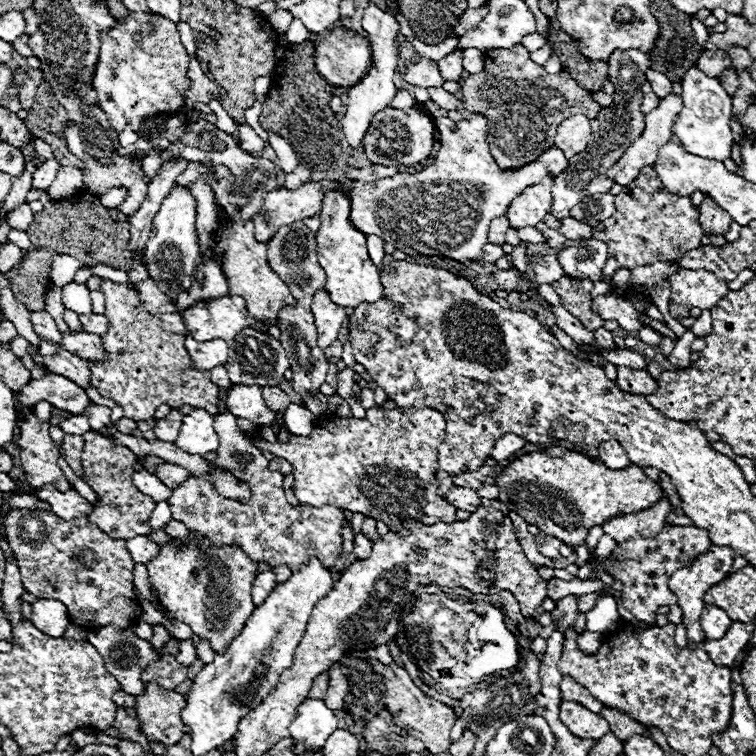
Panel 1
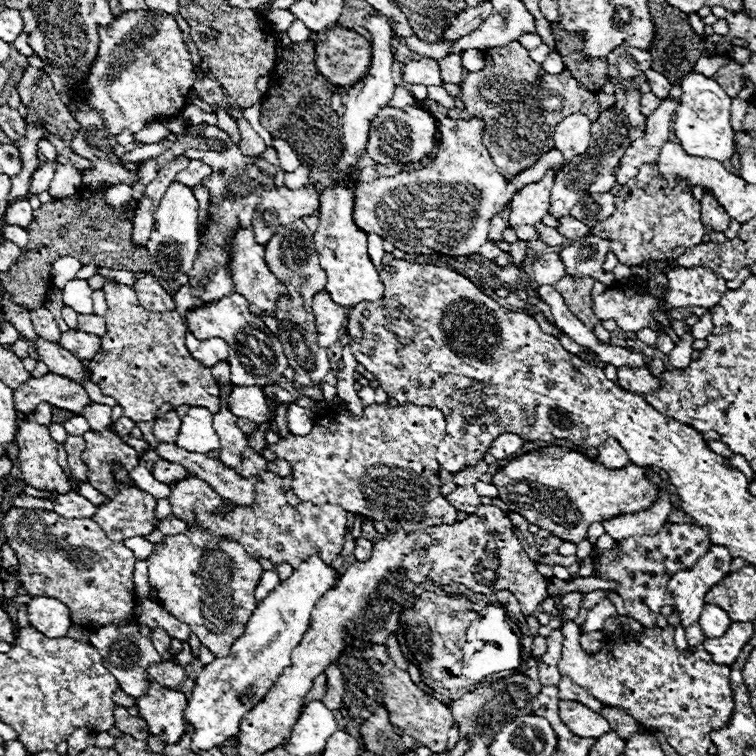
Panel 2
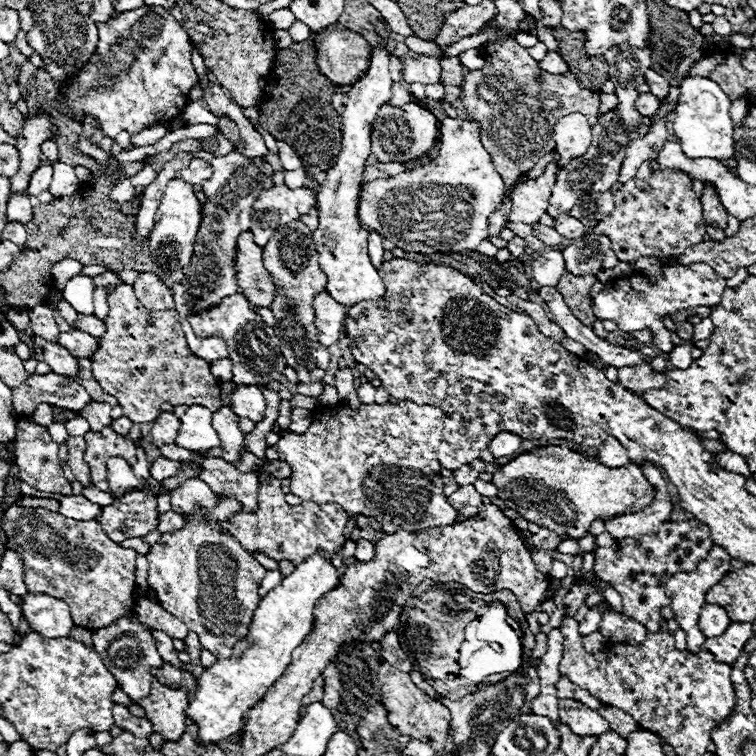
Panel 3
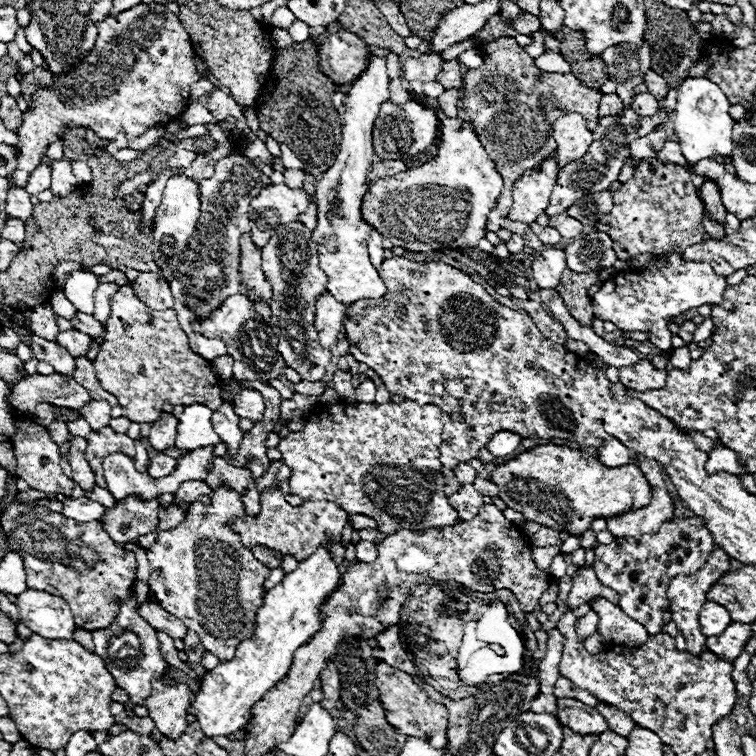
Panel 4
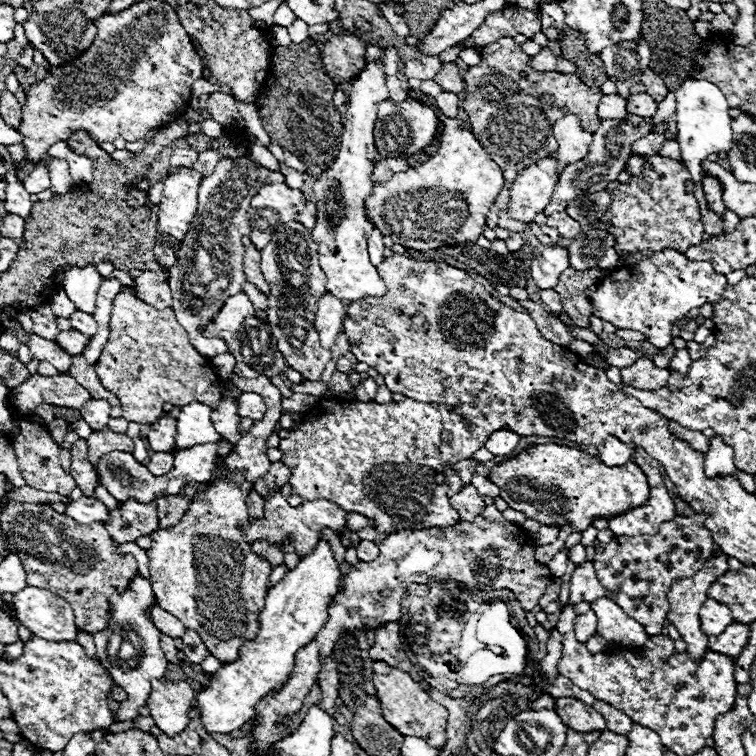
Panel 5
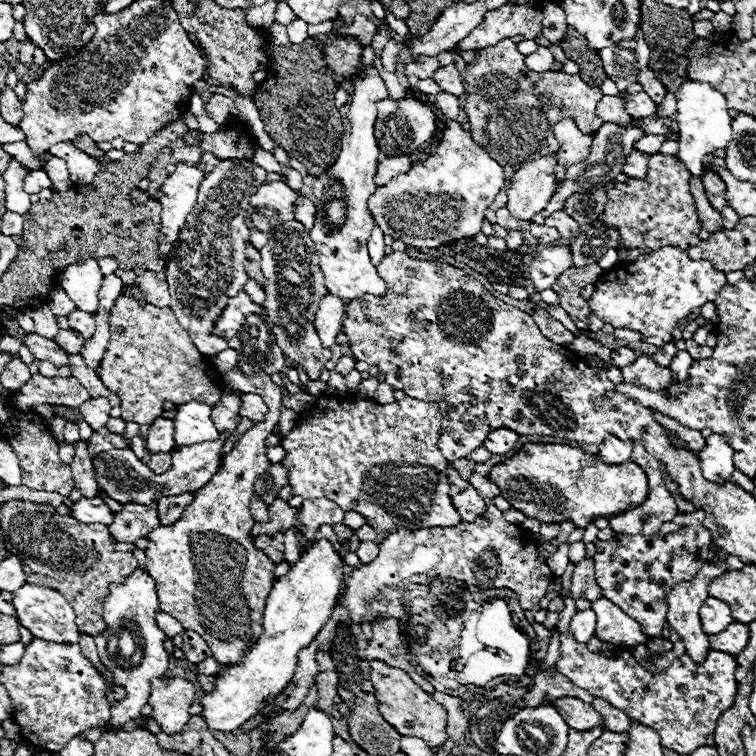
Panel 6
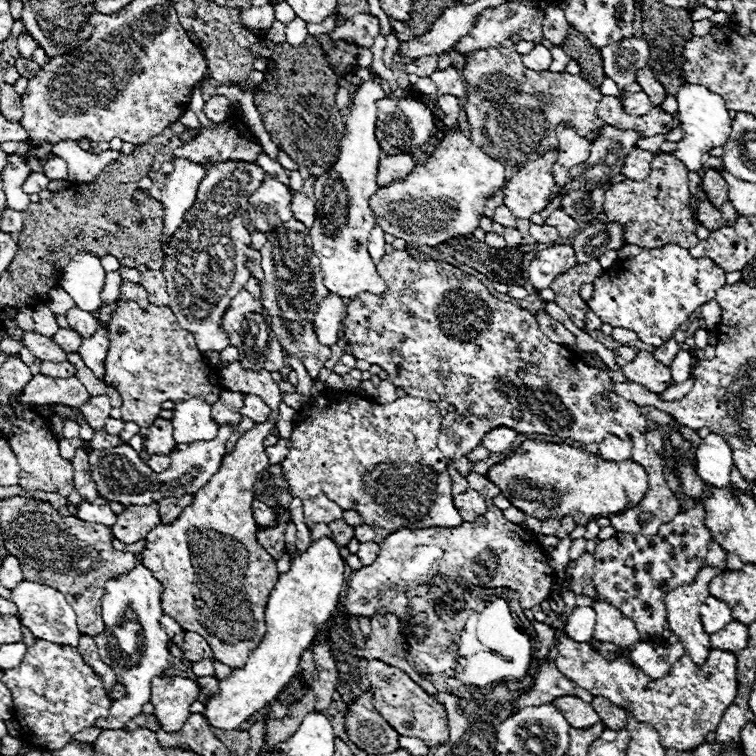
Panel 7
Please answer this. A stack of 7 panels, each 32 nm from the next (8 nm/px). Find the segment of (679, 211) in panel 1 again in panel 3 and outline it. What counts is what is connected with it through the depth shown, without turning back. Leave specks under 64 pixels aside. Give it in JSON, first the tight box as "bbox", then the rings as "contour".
{"bbox":[594,160,706,262],"contour":[[[646,160],[640,164],[636,176],[614,192],[614,210],[610,216],[600,220],[598,226],[594,226],[594,232],[606,234],[612,240],[610,248],[616,252],[620,262],[636,262],[640,256],[680,256],[686,248],[704,240],[706,230],[702,220],[702,202],[694,194],[688,174],[680,170],[662,170],[656,160]]]}

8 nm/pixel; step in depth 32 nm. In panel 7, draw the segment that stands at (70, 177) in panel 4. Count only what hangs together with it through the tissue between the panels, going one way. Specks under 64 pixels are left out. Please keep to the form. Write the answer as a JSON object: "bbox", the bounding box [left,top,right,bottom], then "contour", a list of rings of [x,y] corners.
{"bbox":[44,156,68,180],"contour":[[[50,156],[46,162],[44,162],[44,172],[48,178],[52,180],[66,180],[68,178],[68,168],[66,168],[66,162],[58,156]]]}

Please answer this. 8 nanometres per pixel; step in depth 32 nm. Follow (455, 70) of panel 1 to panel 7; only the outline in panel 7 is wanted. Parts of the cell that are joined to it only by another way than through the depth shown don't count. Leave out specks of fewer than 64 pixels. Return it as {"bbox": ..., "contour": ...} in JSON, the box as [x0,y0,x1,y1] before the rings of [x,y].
{"bbox":[430,66,466,98],"contour":[[[454,66],[446,68],[444,72],[434,72],[430,78],[438,86],[440,96],[442,94],[450,94],[450,96],[456,96],[456,98],[466,96],[466,84],[464,84],[462,76],[458,74],[458,70]]]}

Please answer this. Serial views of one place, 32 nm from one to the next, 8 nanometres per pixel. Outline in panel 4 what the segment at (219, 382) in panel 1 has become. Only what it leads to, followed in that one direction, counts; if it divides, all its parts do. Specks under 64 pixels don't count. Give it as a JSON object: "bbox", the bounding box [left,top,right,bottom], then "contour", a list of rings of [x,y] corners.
{"bbox":[210,354,234,380],"contour":[[[228,354],[220,356],[220,360],[216,360],[216,362],[210,362],[210,366],[212,366],[212,372],[214,372],[220,380],[230,380],[230,378],[232,378],[234,360],[232,360]]]}

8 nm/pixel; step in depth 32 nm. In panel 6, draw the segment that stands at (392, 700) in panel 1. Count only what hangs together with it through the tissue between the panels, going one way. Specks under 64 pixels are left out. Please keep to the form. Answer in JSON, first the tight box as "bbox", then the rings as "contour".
{"bbox":[370,660,448,748],"contour":[[[380,660],[370,662],[370,682],[374,686],[376,706],[384,720],[396,728],[402,736],[416,736],[422,738],[430,748],[442,746],[448,738],[446,732],[446,710],[442,704],[432,700],[430,694],[426,694],[406,672],[400,668],[392,668]]]}

